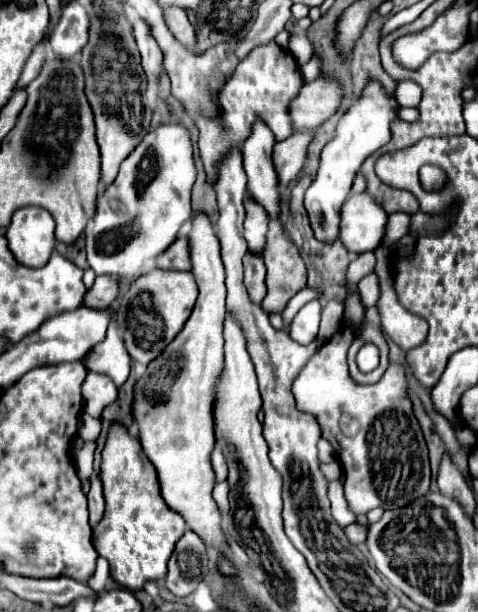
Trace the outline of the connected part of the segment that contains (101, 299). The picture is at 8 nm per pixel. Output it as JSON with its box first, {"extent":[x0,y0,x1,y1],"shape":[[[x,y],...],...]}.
{"extent":[85,276,123,308],"shape":[[[97,276],[91,292],[85,294],[85,304],[93,308],[105,308],[111,306],[121,294],[123,294],[123,284],[117,282],[117,278]]]}

